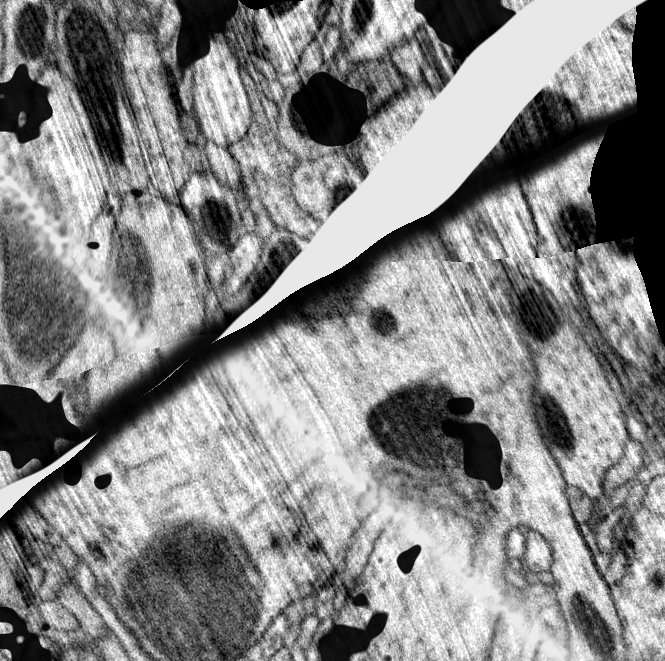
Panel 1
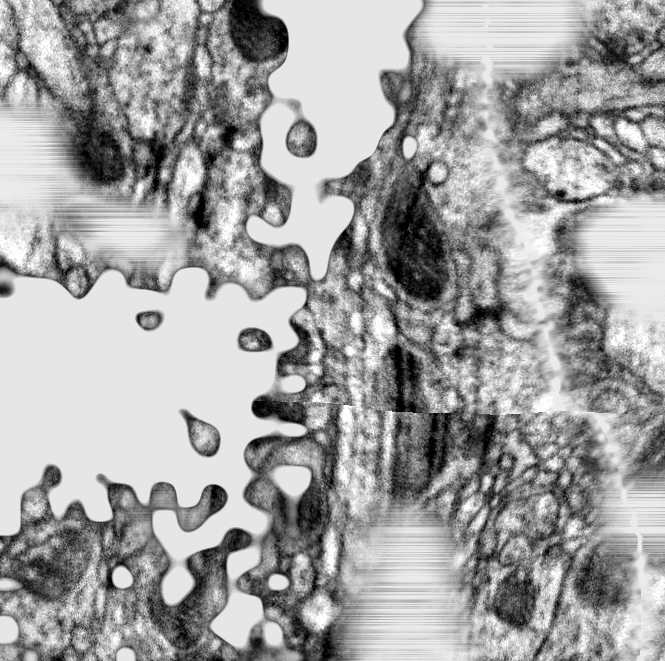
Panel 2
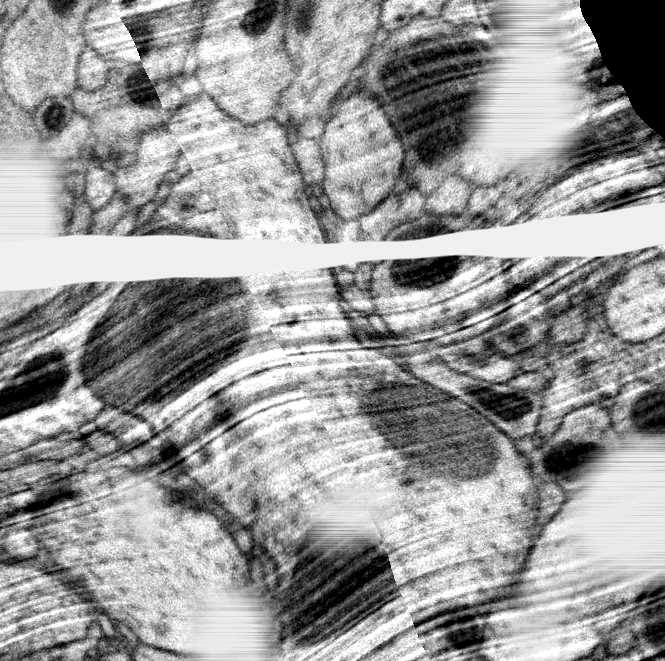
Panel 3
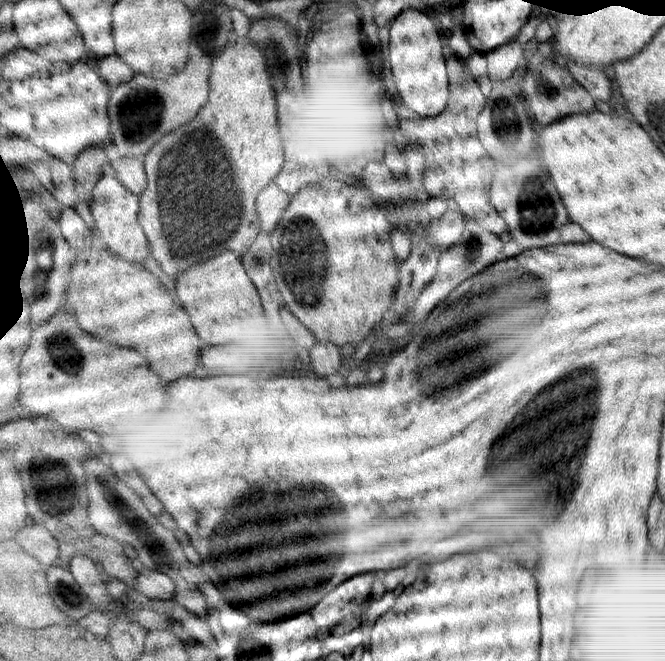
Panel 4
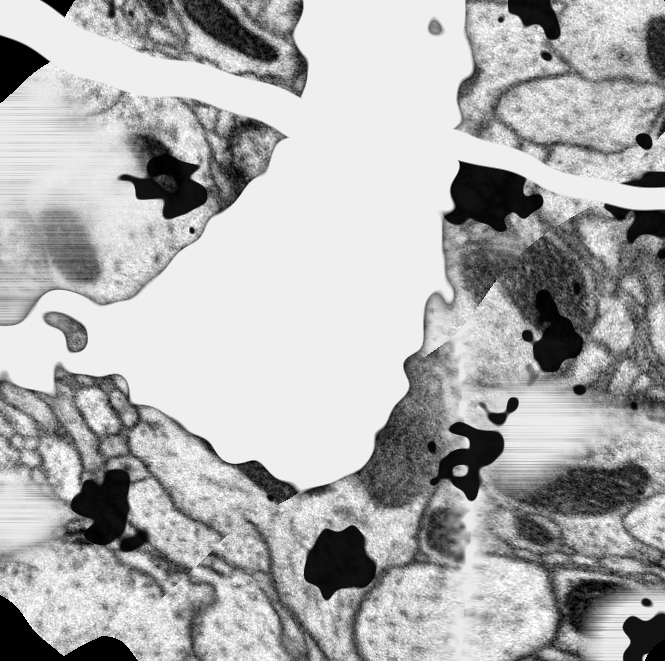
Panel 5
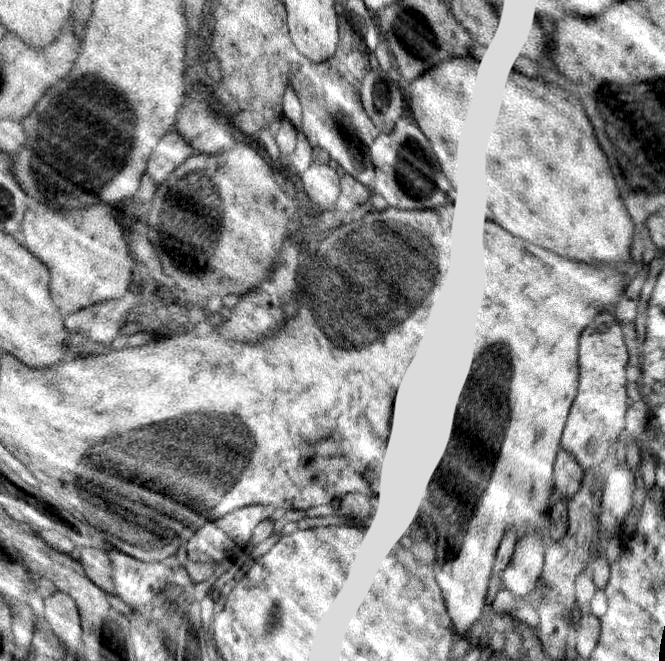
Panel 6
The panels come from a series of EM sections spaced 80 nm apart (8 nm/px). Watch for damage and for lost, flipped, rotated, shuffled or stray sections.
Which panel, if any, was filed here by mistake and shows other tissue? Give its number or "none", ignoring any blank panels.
2

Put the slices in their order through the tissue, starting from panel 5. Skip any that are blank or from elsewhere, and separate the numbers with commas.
5, 6, 4, 3, 1

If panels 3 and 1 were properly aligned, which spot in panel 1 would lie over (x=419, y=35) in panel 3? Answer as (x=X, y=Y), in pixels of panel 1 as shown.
(x=0, y=280)

